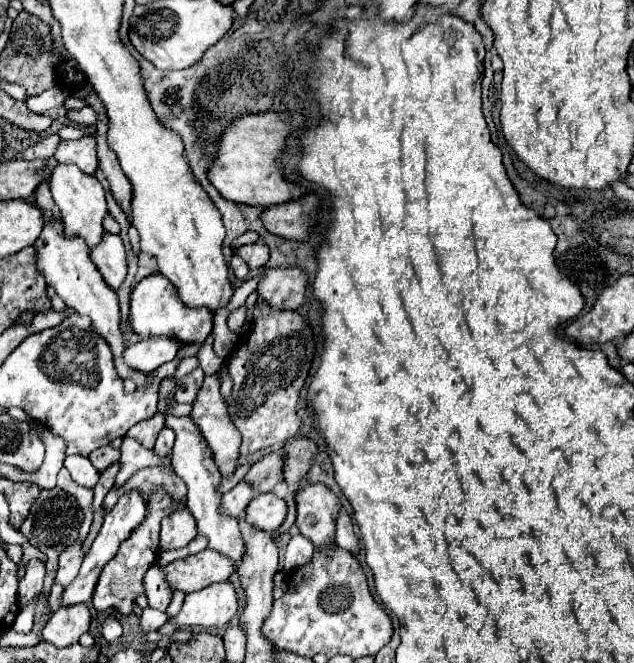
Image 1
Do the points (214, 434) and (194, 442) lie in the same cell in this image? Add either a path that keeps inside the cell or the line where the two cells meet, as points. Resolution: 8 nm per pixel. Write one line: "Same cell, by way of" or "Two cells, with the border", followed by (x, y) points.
Two cells, with the border (189, 418), (195, 421), (196, 427), (198, 427), (204, 439), (208, 442), (208, 447), (212, 450), (214, 461), (223, 477)

